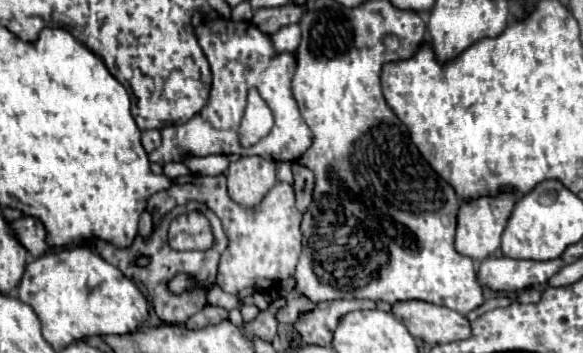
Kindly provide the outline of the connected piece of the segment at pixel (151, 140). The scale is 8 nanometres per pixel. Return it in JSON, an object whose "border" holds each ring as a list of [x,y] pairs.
{"border":[[[145,130],[141,134],[141,140],[143,140],[143,148],[147,152],[153,152],[161,144],[161,132],[159,130]]]}

